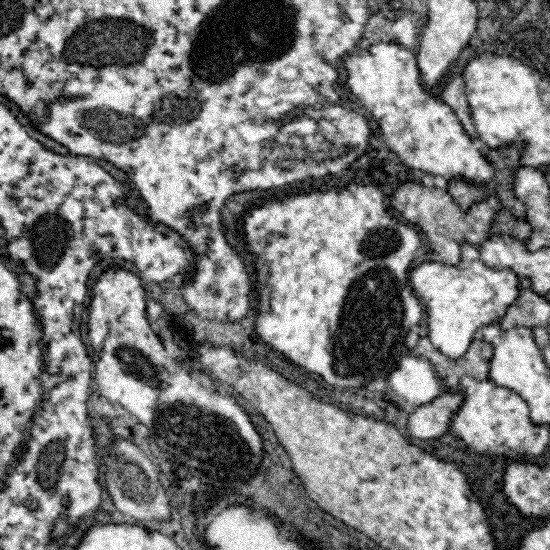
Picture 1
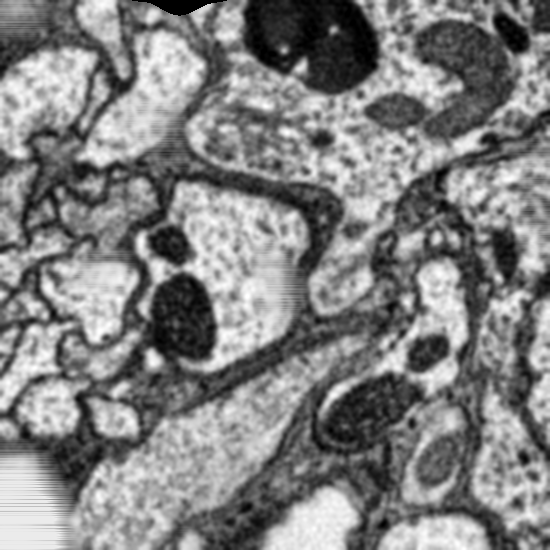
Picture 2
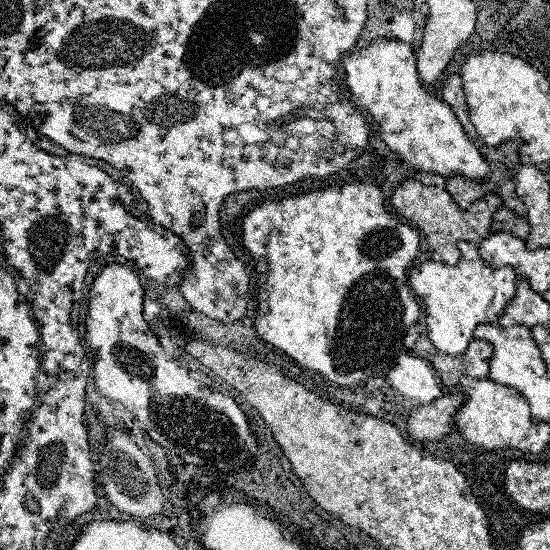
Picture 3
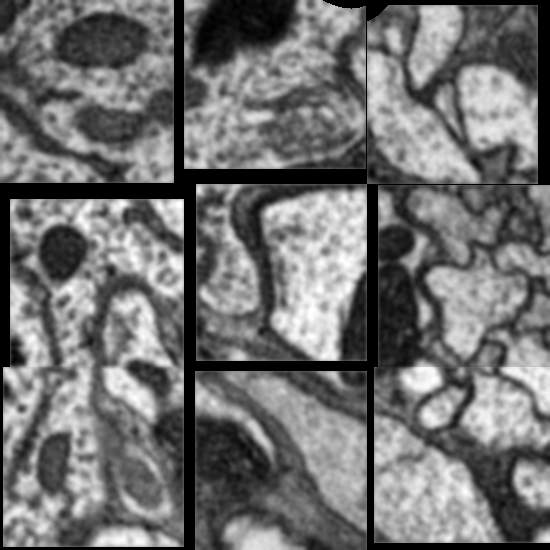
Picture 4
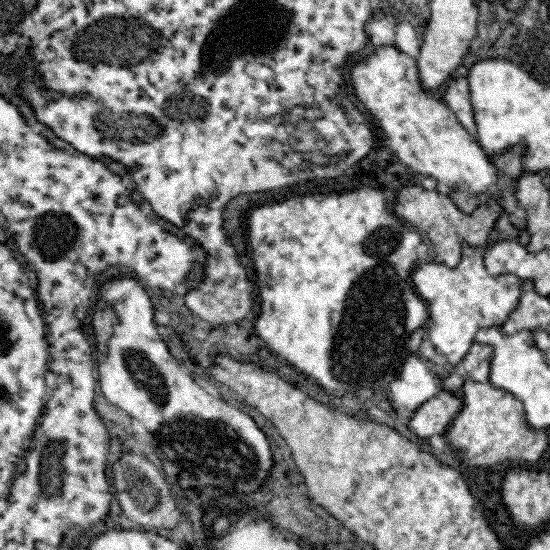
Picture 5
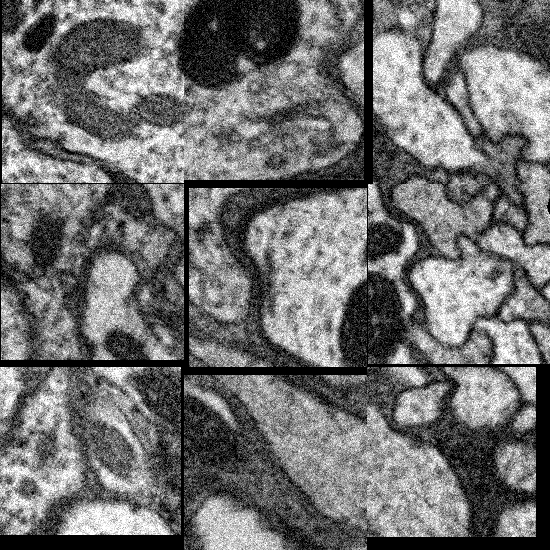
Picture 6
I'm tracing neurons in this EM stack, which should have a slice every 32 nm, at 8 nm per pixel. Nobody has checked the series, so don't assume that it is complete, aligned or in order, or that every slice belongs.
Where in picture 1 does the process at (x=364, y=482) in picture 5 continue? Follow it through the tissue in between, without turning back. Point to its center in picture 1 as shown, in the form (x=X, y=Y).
(x=361, y=470)

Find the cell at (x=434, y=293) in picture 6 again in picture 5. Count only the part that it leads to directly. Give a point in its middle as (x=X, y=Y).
(x=461, y=300)

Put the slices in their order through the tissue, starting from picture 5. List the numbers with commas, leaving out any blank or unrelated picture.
5, 4, 1, 3, 6, 2

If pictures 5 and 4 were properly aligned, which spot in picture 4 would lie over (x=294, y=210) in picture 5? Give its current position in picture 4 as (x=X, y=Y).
(x=306, y=204)

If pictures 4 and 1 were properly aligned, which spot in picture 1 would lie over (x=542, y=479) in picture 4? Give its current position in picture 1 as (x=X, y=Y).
(x=535, y=487)

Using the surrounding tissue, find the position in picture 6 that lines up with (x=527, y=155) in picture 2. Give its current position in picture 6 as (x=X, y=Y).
(x=24, y=154)

